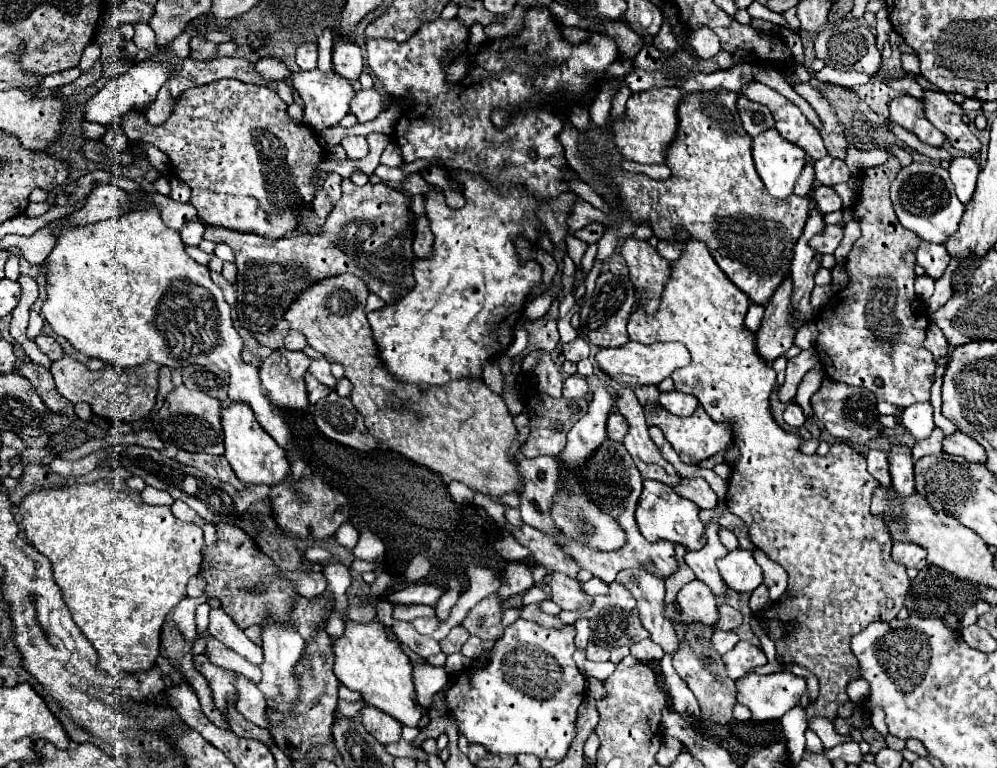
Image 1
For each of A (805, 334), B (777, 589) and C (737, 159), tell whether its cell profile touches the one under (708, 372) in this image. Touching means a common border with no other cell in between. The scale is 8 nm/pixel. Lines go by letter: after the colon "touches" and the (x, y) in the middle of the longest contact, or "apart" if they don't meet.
A: apart
B: touches (778, 564)
C: touches (720, 268)

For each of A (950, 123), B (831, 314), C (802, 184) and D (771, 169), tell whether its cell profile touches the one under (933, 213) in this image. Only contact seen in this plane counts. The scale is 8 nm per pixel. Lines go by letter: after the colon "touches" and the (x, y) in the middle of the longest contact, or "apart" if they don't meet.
A: apart
B: touches (894, 210)
C: apart
D: apart

